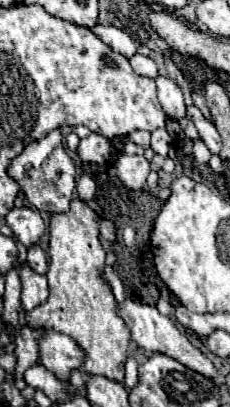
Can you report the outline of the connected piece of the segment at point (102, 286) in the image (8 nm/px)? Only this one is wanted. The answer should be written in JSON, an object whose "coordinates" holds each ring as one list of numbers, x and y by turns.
{"coordinates":[[79,198,71,202,71,210,65,214,51,214,51,230,49,230,49,300,43,306,27,312,27,326,31,328,53,328,61,334,71,336,81,350,85,350,85,362,81,364,83,374,99,374,115,382,123,382,125,378,125,360,129,352,131,334,125,326,123,318,117,314,117,300,111,294,111,288,101,280,101,266,105,264,105,250,99,242,99,216]]}

